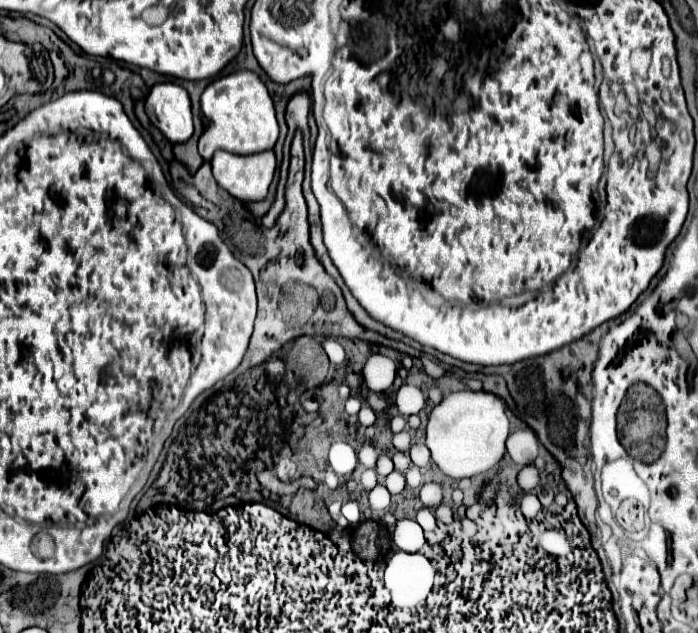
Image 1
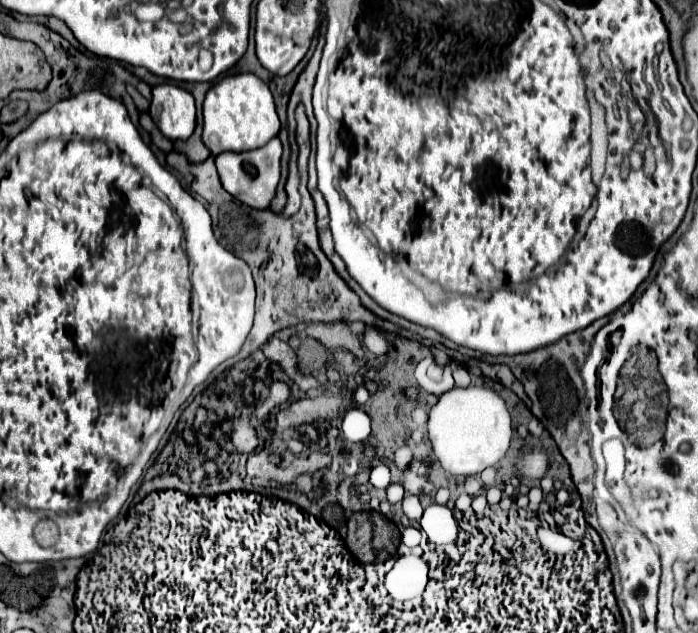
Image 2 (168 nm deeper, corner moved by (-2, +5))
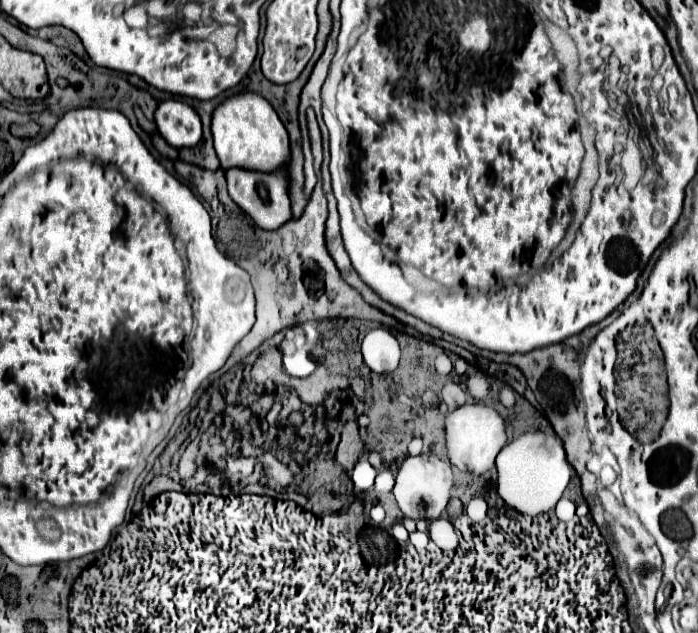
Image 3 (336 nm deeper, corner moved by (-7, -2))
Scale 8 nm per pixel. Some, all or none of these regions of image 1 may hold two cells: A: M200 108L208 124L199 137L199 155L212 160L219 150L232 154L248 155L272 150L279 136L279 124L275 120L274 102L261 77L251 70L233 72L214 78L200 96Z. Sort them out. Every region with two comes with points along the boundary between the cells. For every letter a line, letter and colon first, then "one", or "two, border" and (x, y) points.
A: one

